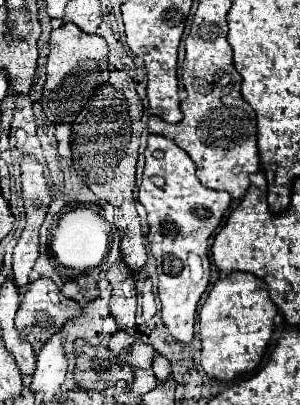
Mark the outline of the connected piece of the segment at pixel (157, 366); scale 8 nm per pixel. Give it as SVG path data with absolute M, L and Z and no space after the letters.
M156 355L154 365L152 365L152 371L154 371L156 379L158 379L160 383L164 383L164 381L168 381L168 377L170 377L170 363L168 363L162 355Z

